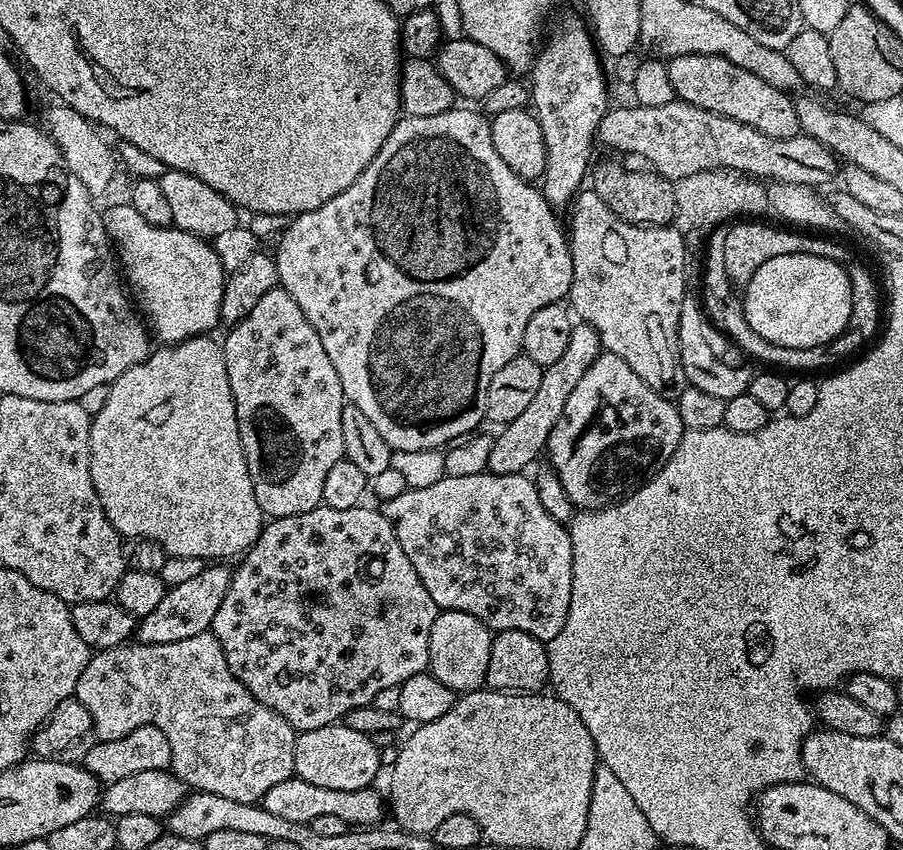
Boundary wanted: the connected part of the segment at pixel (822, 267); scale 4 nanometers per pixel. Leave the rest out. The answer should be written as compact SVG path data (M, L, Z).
M782 254L764 262L742 288L745 318L755 333L775 346L818 348L828 346L841 336L852 320L854 289L848 269L839 259L814 254Z

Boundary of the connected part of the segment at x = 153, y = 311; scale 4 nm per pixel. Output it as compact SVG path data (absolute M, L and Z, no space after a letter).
M128 202L105 207L102 215L123 279L151 335L155 339L157 336L161 345L171 346L211 333L211 328L220 324L226 275L215 247L207 239L186 230L150 226Z

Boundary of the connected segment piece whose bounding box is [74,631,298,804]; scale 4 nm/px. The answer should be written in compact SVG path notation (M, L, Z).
M211 631L198 634L194 638L182 638L182 642L162 642L161 644L129 642L119 644L117 648L110 650L93 651L92 657L86 662L86 670L82 670L82 678L78 678L74 698L78 702L82 702L82 706L86 706L86 710L90 710L90 718L94 724L97 741L122 738L126 734L130 734L130 730L138 730L138 726L147 724L158 726L158 730L162 730L162 734L166 734L166 738L170 742L170 754L172 755L170 771L185 786L197 792L222 794L222 798L234 798L234 802L258 804L263 801L266 790L270 790L270 786L278 786L278 782L286 782L294 774L294 742L298 735L296 729L290 726L290 722L286 722L286 718L282 718L277 712L270 710L270 706L262 706L262 702L258 702L258 698L254 698L250 694L250 690L246 690L246 686L242 686L242 682L238 682L238 678L234 678L230 666L226 666L226 654L222 654L222 646Z

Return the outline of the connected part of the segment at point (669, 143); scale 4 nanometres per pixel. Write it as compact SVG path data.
M679 98L665 104L636 104L632 108L609 107L602 118L598 133L599 143L613 148L626 155L641 156L645 165L651 166L660 175L670 181L690 178L695 172L715 172L727 170L735 174L743 174L749 178L759 178L764 182L779 184L806 184L821 186L837 179L838 158L822 142L806 135L794 138L770 138L770 134L762 134L762 130L754 130L754 126L746 126L746 122L734 122L734 118L726 118L722 114L714 114L710 110L702 110L702 106L694 106Z

